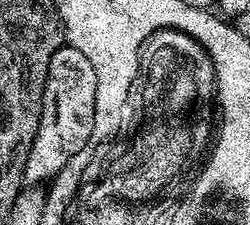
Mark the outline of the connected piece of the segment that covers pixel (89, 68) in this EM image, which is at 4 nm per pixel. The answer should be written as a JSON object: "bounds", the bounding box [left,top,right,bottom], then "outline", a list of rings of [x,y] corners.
{"bounds":[22,44,96,184],"outline":[[[67,44],[60,46],[54,56],[50,56],[50,68],[42,96],[42,116],[38,120],[38,132],[30,144],[30,152],[22,164],[25,183],[48,184],[72,158],[80,157],[82,148],[94,132],[94,112],[96,111],[96,77],[94,64],[78,52],[78,48]]]}

